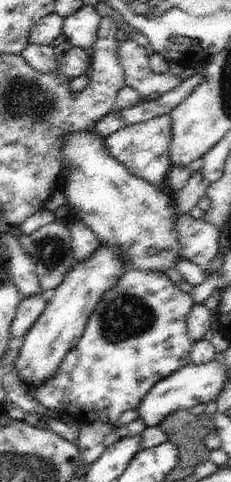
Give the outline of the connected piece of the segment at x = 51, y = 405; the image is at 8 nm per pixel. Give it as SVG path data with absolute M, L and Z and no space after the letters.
M130 269L95 309L85 336L62 363L58 377L54 377L45 388L38 389L34 397L48 409L77 415L82 424L108 422L119 426L122 415L130 409L138 410L156 385L193 363L196 345L190 337L189 321L196 304L194 294L182 291L166 273Z

